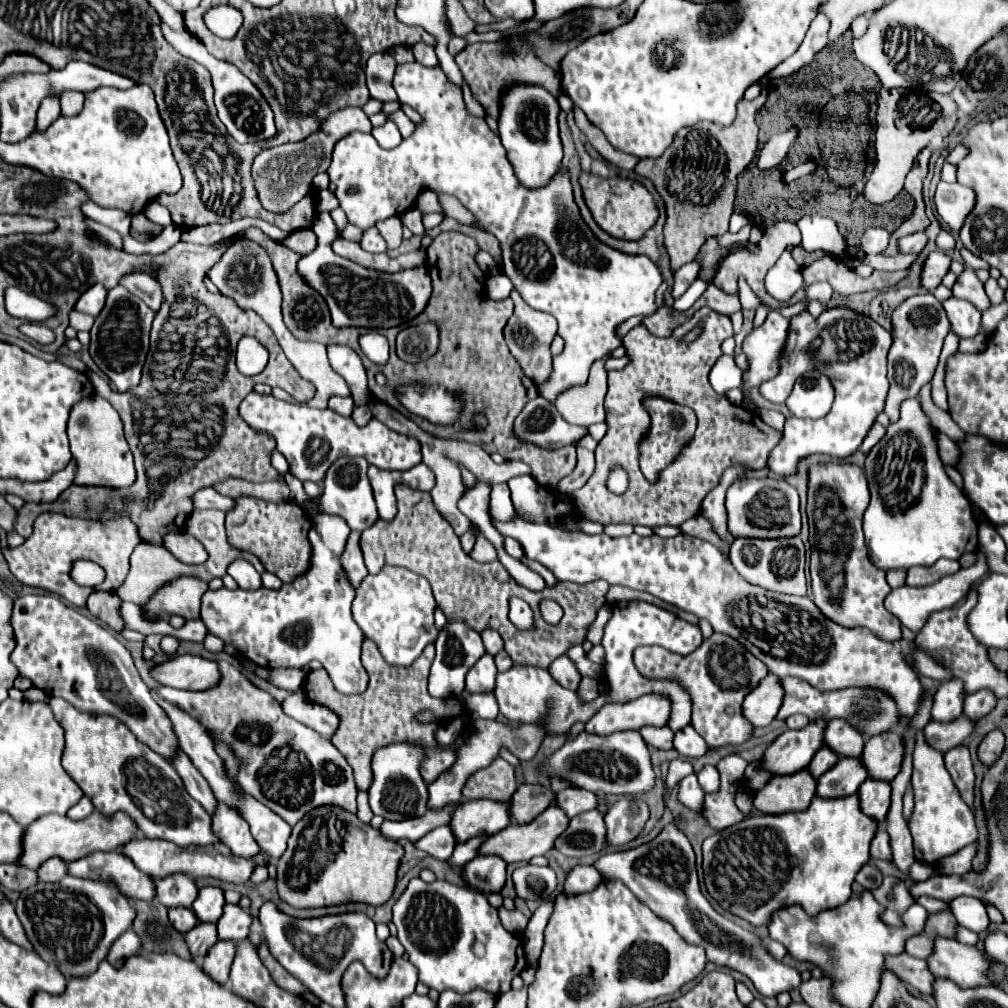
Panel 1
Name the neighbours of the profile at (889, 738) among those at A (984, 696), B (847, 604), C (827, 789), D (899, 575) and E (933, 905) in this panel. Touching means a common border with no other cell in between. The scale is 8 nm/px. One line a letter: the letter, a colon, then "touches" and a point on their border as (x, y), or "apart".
A: apart
B: apart
C: touches (864, 766)
D: apart
E: apart

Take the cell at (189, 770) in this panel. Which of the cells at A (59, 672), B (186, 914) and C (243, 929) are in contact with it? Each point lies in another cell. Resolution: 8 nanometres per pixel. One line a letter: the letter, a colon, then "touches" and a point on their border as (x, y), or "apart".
A: touches (174, 756)
B: apart
C: apart

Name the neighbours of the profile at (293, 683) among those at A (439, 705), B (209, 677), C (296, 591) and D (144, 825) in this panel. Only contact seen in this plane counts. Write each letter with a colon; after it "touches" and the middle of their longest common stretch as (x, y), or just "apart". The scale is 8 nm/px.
A: touches (304, 680)
B: apart
C: touches (287, 667)
D: apart

